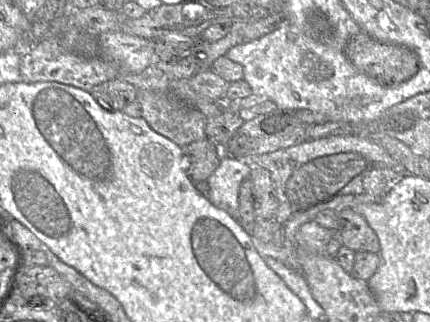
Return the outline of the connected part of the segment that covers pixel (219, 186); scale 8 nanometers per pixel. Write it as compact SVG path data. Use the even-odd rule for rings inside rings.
M224 156L217 169L208 178L209 202L237 221L238 195L241 182L249 178L252 167L237 158Z

